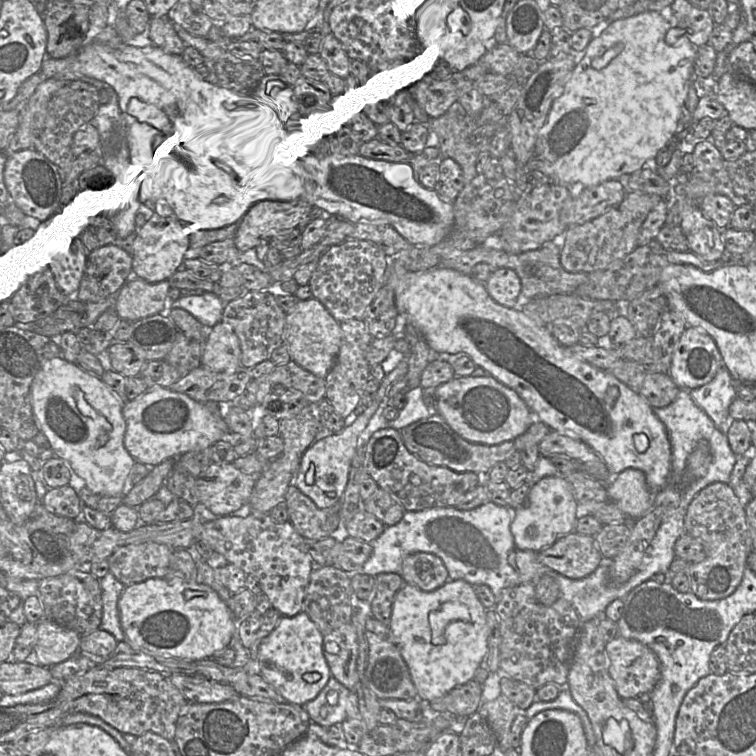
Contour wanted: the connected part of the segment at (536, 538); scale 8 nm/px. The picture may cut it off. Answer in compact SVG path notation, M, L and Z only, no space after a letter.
M562 475L542 478L531 487L526 502L512 510L511 532L514 543L521 550L538 553L573 532L579 517L579 506L567 479Z

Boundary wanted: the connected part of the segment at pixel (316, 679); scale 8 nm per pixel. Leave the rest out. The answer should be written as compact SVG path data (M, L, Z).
M304 610L293 617L281 616L275 629L262 640L256 671L284 701L302 707L327 685L332 675L323 654L323 636Z

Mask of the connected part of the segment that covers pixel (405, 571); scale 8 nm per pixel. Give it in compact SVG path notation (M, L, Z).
M415 552L406 556L402 561L401 576L404 583L425 592L433 591L449 580L443 561L427 552Z

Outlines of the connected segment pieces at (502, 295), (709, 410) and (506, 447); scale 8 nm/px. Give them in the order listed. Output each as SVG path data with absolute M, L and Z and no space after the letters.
M491 268L485 287L491 298L498 304L508 308L517 306L517 298L521 292L521 282L513 269Z
M722 368L709 383L691 391L693 401L712 420L714 425L726 435L729 422L732 420L729 414L729 406L736 397L735 384L727 369Z
M428 408L430 415L400 430L406 448L423 462L449 468L455 472L474 472L487 476L491 468L499 462L505 462L515 449L522 450L528 444L539 444L551 429L533 418L528 429L519 437L496 445L473 443L462 438L435 408Z

